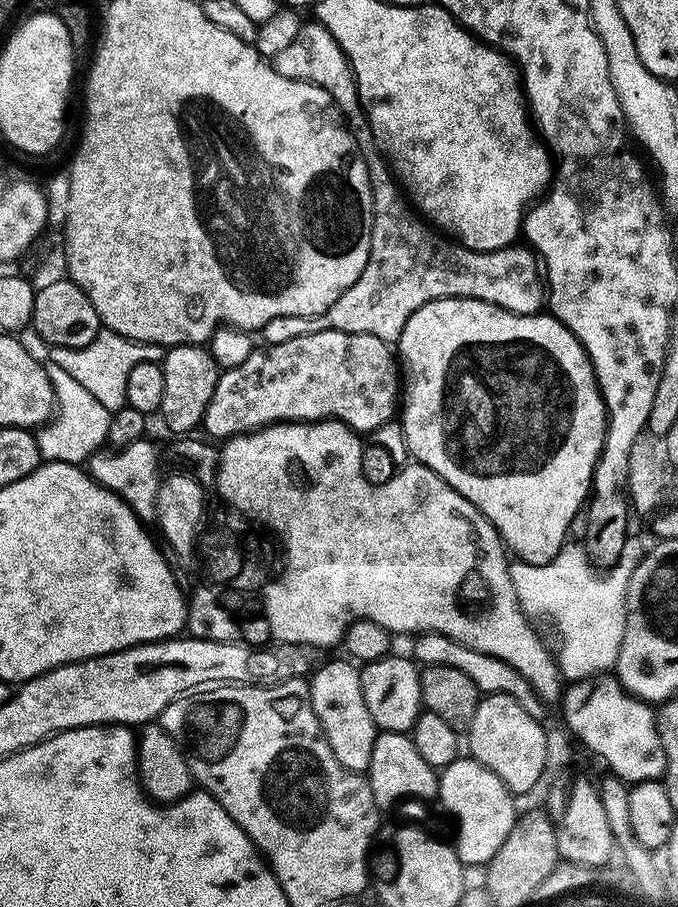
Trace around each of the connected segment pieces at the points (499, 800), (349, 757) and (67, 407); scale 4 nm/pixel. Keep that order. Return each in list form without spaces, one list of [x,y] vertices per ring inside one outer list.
[[[471,758],[456,759],[452,765],[443,769],[440,776],[438,800],[439,803],[444,803],[445,810],[456,819],[456,824],[460,827],[460,837],[454,840],[454,847],[460,856],[460,861],[466,866],[491,864],[492,859],[498,854],[498,850],[502,850],[506,838],[510,838],[510,830],[514,830],[518,819],[512,791],[505,786],[502,778],[498,778],[498,774],[494,774],[489,768],[479,764],[477,760]]]
[[[343,659],[332,660],[311,673],[312,705],[320,729],[324,731],[338,762],[342,762],[346,770],[364,774],[374,758],[378,729],[374,718],[370,718],[370,709],[366,707],[366,697],[362,694],[360,668],[351,659]]]
[[[47,363],[45,368],[55,388],[57,415],[37,433],[41,459],[45,463],[85,465],[108,442],[113,413],[106,410],[102,402],[95,401],[95,397],[57,363]]]

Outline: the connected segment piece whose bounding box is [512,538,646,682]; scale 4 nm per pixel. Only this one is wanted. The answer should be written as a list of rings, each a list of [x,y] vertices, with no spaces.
[[[632,538],[629,539],[615,568],[607,570],[597,568],[583,547],[572,548],[572,546],[564,547],[558,558],[554,558],[546,566],[534,566],[523,562],[512,564],[514,590],[518,590],[518,602],[522,602],[529,620],[533,622],[545,620],[546,623],[552,624],[557,638],[560,639],[558,663],[565,681],[588,682],[615,669],[616,663],[619,662],[619,652],[622,650],[623,636],[626,634],[627,590],[632,572],[639,566],[645,552],[646,548],[643,548],[636,538]]]

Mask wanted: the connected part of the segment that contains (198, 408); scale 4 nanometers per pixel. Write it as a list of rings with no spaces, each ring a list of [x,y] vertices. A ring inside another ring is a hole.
[[[195,344],[171,349],[162,363],[166,374],[166,394],[162,397],[159,415],[164,416],[164,424],[173,432],[173,437],[184,438],[203,425],[206,410],[210,410],[210,398],[214,398],[214,390],[218,390],[222,369],[207,347]]]

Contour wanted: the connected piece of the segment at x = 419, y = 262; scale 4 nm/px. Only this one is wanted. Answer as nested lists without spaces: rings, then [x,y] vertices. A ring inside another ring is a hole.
[[[319,22],[311,23],[305,23],[293,44],[274,57],[274,67],[278,74],[286,78],[305,80],[307,84],[316,84],[326,90],[344,112],[349,128],[364,153],[370,174],[376,211],[372,249],[370,262],[362,278],[358,278],[358,282],[350,286],[350,290],[346,290],[338,302],[334,302],[325,316],[274,318],[274,322],[262,330],[263,343],[294,342],[294,338],[306,338],[310,334],[323,332],[366,334],[379,340],[399,342],[406,330],[406,322],[410,322],[410,318],[414,318],[422,306],[430,306],[430,302],[439,300],[481,300],[496,304],[515,316],[541,315],[546,308],[546,276],[531,247],[513,246],[497,252],[475,252],[445,238],[413,211],[398,187],[389,161],[375,141],[367,109],[356,88],[356,75],[342,46],[338,46],[330,30],[323,28]]]

